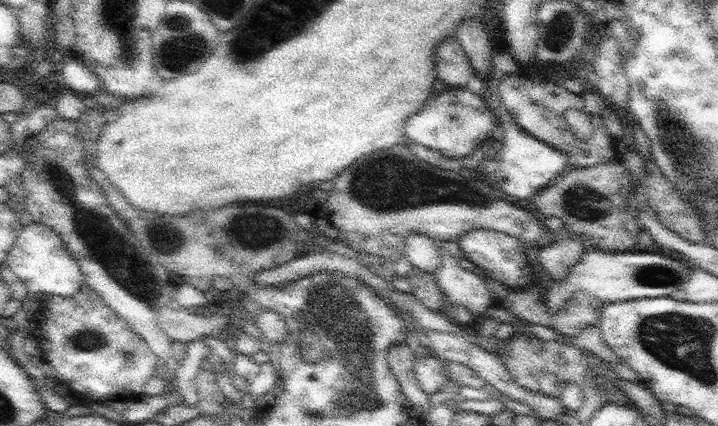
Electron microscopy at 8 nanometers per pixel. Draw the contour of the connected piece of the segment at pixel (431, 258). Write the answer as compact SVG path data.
M412 233L406 237L405 253L414 267L435 273L442 263L439 244L427 234Z

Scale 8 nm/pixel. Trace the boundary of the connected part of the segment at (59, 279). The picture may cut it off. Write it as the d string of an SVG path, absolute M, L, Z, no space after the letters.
M33 222L23 226L20 236L16 238L12 250L5 260L6 266L16 276L24 280L30 297L38 296L38 292L46 295L72 297L86 284L84 273L75 256L69 251L68 245L46 224Z

